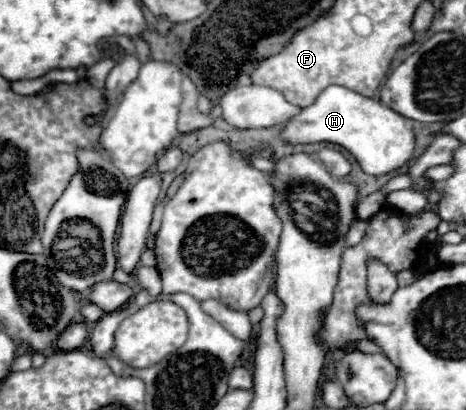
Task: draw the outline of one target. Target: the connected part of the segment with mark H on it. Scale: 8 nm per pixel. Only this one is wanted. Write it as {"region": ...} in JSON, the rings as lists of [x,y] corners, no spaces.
{"region":[[[329,86],[307,108],[303,108],[283,130],[283,140],[291,144],[333,142],[347,148],[359,162],[365,174],[383,176],[405,166],[415,152],[415,132],[411,122],[379,100],[361,96],[345,86]]]}

